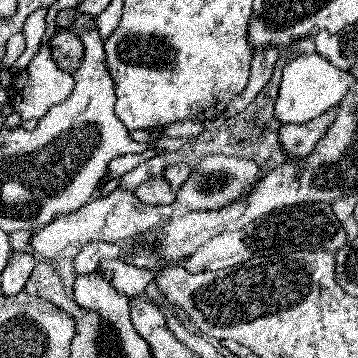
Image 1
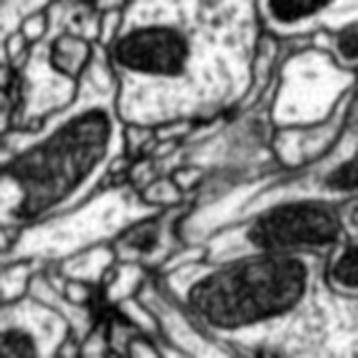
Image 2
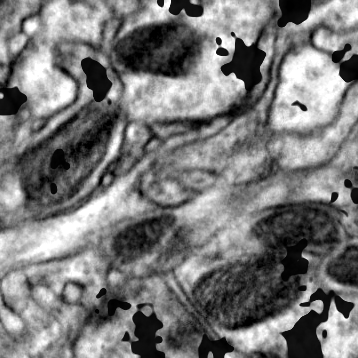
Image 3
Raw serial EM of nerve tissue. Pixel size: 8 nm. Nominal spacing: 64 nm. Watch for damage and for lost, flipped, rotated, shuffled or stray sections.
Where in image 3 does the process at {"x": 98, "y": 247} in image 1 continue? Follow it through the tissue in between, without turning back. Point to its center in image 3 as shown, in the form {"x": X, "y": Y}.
{"x": 89, "y": 269}

